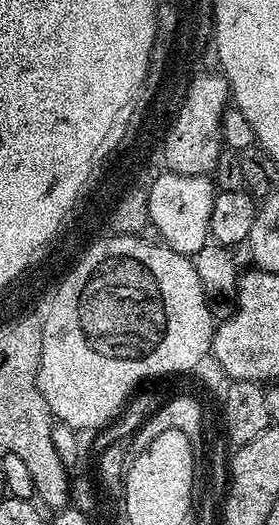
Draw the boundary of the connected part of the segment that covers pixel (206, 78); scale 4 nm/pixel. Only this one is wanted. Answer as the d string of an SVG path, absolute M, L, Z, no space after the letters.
M218 71L203 72L191 80L183 101L179 104L179 113L174 114L170 121L174 126L168 148L165 151L164 162L166 171L190 176L207 176L214 173L215 163L221 149L224 147L221 134L221 114L229 106L229 89L227 79Z

